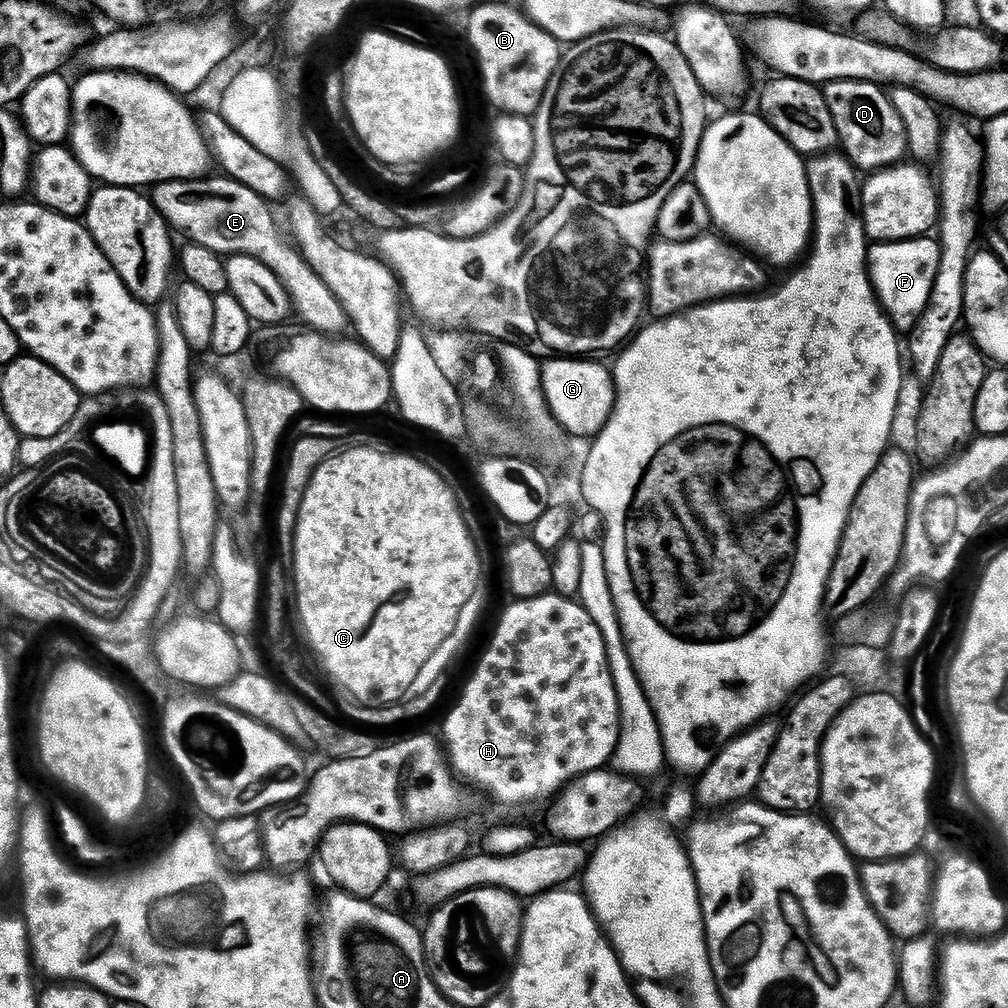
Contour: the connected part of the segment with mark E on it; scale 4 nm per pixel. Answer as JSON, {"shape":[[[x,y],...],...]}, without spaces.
{"shape":[[[197,178],[195,180],[167,180],[166,182],[162,182],[161,184],[155,185],[151,189],[150,192],[150,199],[152,205],[159,210],[162,214],[162,218],[164,221],[167,222],[169,229],[175,230],[177,233],[178,231],[181,232],[182,235],[188,236],[184,237],[187,238],[193,244],[201,244],[202,246],[206,246],[206,250],[214,250],[215,252],[220,253],[221,256],[227,258],[230,256],[252,256],[256,260],[260,260],[263,264],[265,264],[270,271],[276,275],[280,281],[284,284],[284,289],[288,292],[288,295],[292,298],[292,305],[294,307],[295,315],[298,317],[301,316],[302,319],[305,320],[306,323],[309,324],[309,329],[315,330],[317,333],[320,334],[340,334],[340,332],[345,327],[346,329],[349,327],[350,321],[346,313],[344,313],[344,307],[338,302],[338,298],[335,296],[334,293],[330,290],[330,286],[326,286],[326,282],[322,282],[322,278],[318,278],[318,274],[313,270],[313,268],[308,265],[307,262],[304,261],[303,256],[300,255],[299,251],[291,243],[288,244],[286,241],[280,237],[280,232],[276,229],[276,220],[272,217],[272,212],[270,209],[269,201],[263,200],[258,194],[254,194],[254,190],[250,190],[246,187],[245,184],[240,184],[237,180],[233,180],[231,178],[223,178],[224,180],[212,180],[213,178]]]}

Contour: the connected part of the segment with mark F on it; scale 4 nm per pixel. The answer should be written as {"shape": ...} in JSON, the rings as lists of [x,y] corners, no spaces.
{"shape":[[[932,238],[900,240],[896,244],[873,243],[868,250],[868,279],[876,291],[876,299],[893,328],[911,333],[930,302],[934,278],[940,265],[940,245]]]}

